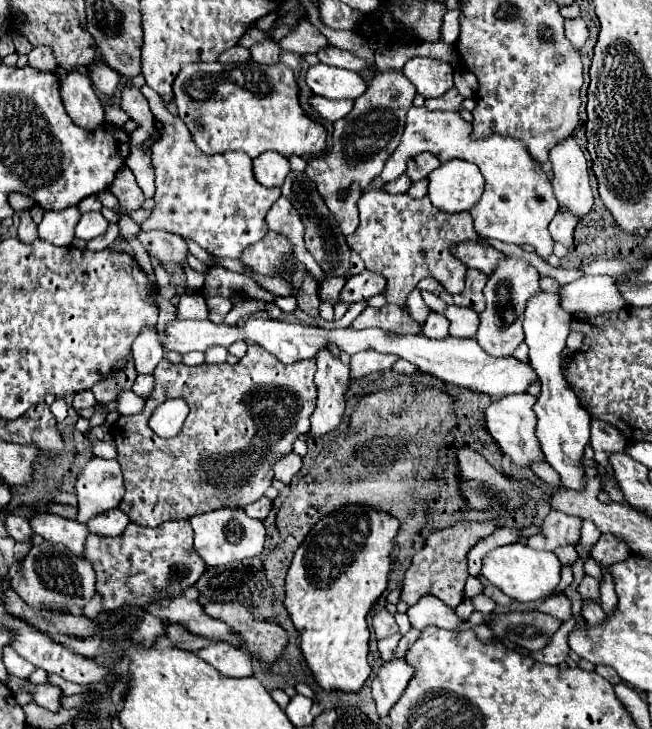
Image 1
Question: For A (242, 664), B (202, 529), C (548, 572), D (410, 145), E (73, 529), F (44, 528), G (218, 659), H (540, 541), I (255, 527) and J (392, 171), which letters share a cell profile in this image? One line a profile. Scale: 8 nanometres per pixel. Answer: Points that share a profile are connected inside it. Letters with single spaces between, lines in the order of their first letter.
A G
B I
C
D J
E F
H

